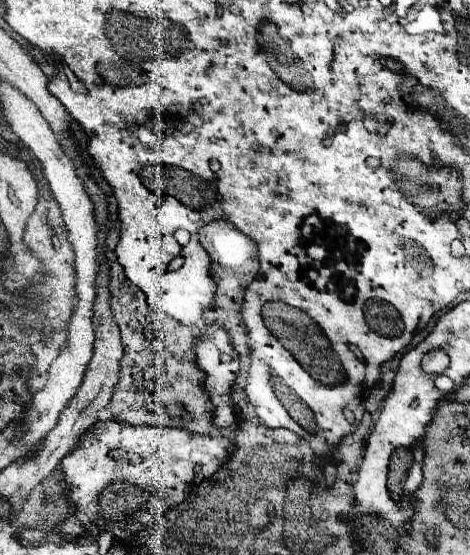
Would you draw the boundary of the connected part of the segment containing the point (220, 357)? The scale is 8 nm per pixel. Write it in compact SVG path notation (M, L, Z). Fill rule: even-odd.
M205 328L203 336L201 336L201 342L195 346L195 356L197 356L197 366L201 366L207 372L205 388L211 394L213 404L217 406L213 424L217 424L217 426L233 426L235 420L233 420L233 410L231 410L227 392L229 392L231 384L235 382L235 378L239 374L239 360L237 360L237 352L233 350L233 346L229 342L229 336L221 328Z

